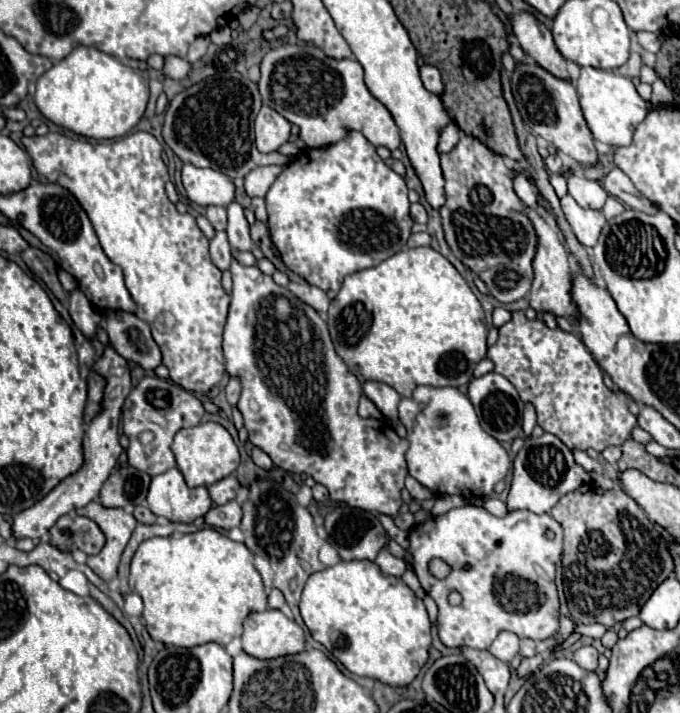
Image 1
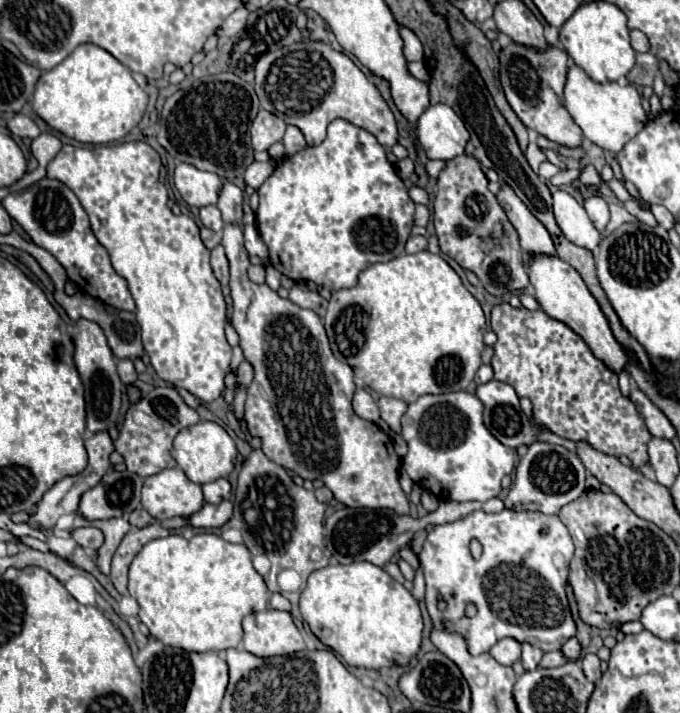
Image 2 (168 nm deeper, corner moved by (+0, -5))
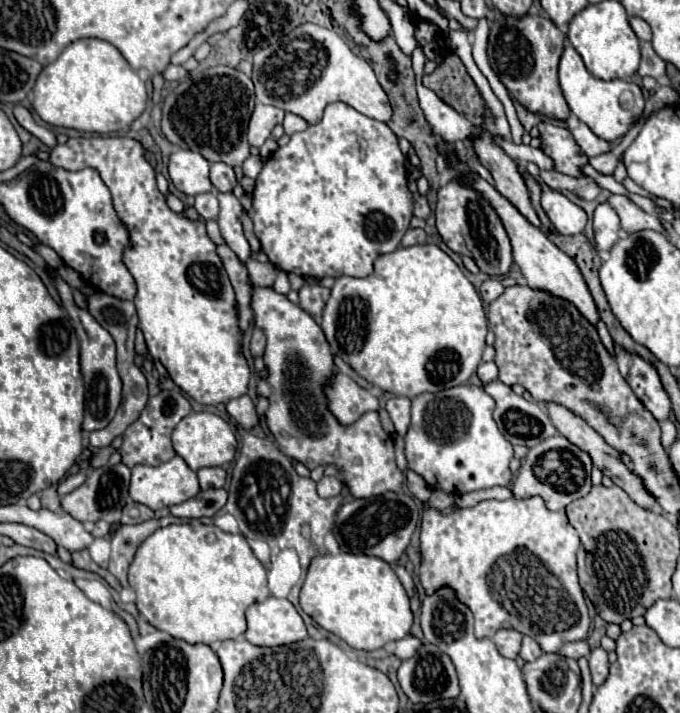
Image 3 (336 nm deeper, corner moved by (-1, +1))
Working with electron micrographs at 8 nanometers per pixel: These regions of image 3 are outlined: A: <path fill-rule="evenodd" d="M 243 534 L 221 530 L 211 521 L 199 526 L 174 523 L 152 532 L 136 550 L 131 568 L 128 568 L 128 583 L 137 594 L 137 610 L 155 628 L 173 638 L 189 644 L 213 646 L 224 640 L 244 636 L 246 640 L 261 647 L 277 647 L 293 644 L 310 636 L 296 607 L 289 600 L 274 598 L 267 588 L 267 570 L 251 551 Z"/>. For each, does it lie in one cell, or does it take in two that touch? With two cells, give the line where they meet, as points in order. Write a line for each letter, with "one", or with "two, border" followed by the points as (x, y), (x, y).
A: two, border (270, 595), (263, 600), (255, 601), (244, 612), (246, 628), (243, 635)

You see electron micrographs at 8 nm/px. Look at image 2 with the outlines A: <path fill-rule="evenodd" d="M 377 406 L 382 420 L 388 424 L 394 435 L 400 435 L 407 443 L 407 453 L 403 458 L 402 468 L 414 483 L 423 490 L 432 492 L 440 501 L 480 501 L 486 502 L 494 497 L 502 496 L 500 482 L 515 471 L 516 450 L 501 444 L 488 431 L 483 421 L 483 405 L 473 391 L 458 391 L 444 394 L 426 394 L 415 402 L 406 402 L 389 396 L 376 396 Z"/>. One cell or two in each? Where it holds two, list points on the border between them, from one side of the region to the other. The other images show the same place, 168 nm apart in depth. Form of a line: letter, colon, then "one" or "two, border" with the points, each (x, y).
A: two, border (407, 405), (400, 418), (400, 434)

